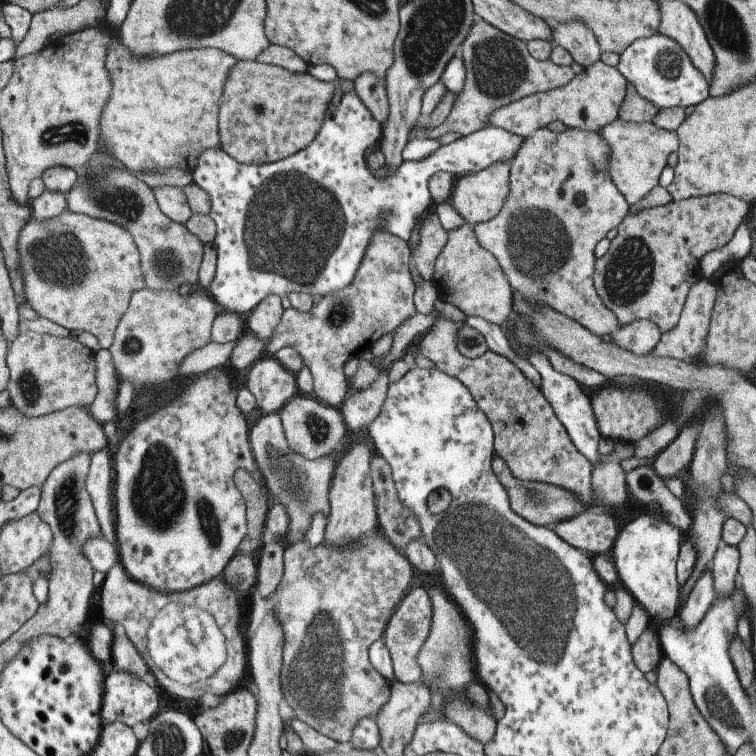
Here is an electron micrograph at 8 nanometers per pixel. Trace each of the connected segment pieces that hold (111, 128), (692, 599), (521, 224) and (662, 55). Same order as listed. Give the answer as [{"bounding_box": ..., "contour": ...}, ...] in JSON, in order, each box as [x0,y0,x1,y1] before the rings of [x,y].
[{"bounding_box":[100,24,238,174],"contour":[[[101,24],[111,38],[105,66],[111,74],[112,90],[101,114],[100,149],[106,149],[132,174],[136,171],[153,171],[176,167],[192,172],[199,154],[206,149],[220,147],[219,106],[224,85],[231,68],[238,60],[233,54],[214,47],[186,49],[159,57],[134,59],[119,41],[116,31]]]},{"bounding_box":[677,567,717,630],"contour":[[[710,567],[706,568],[695,582],[677,616],[677,623],[682,630],[694,630],[717,599],[713,587]]]},{"bounding_box":[473,127,660,356],"contour":[[[542,127],[535,130],[532,136],[526,138],[519,152],[511,160],[511,171],[509,176],[509,195],[504,201],[502,210],[492,219],[478,225],[473,226],[478,242],[487,250],[490,251],[500,263],[501,269],[507,276],[508,282],[518,292],[520,296],[527,298],[535,307],[540,305],[548,305],[550,308],[565,314],[566,317],[571,318],[581,324],[585,329],[590,330],[592,334],[597,337],[608,338],[610,342],[618,345],[625,351],[630,351],[636,356],[651,354],[651,350],[655,349],[656,343],[660,340],[660,327],[651,320],[634,320],[630,324],[621,324],[617,316],[602,302],[602,299],[596,292],[593,274],[595,271],[594,254],[595,246],[610,232],[611,228],[616,228],[624,217],[628,215],[629,204],[624,195],[618,190],[615,182],[612,180],[611,172],[609,171],[609,160],[611,157],[611,146],[608,141],[600,134],[600,132],[587,131],[582,129],[566,129],[555,133],[548,127]]]},{"bounding_box":[616,32,711,109],"contour":[[[659,32],[635,40],[627,46],[627,49],[619,54],[619,63],[616,68],[645,101],[651,102],[659,109],[671,106],[688,108],[688,106],[699,105],[711,96],[709,82],[692,64],[681,46]]]}]

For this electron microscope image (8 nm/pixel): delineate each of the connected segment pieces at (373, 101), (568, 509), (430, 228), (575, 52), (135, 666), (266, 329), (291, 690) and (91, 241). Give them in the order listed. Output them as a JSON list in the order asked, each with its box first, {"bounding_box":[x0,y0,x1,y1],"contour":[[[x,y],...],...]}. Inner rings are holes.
[{"bounding_box":[353,73,389,128],"contour":[[[364,73],[353,83],[355,93],[384,128],[389,117],[389,100],[384,80],[377,79],[372,73]]]},{"bounding_box":[493,456,592,526],"contour":[[[498,456],[493,460],[493,471],[502,483],[503,488],[507,490],[512,510],[533,525],[550,526],[550,524],[566,521],[576,514],[592,511],[587,510],[585,504],[572,491],[566,490],[564,487],[553,485],[552,483],[523,481],[516,478],[510,468],[508,468],[508,465],[503,461],[503,458]],[[532,492],[544,492],[544,496],[536,498],[536,494],[532,494]]]},{"bounding_box":[411,213,447,281],"contour":[[[427,213],[421,226],[421,237],[416,249],[411,251],[413,274],[418,274],[422,280],[430,281],[434,274],[435,262],[439,252],[447,243],[447,232],[440,224],[436,213]]]},{"bounding_box":[553,21,601,69],"contour":[[[578,21],[553,25],[554,44],[565,48],[574,62],[585,69],[601,60],[601,48],[594,33]]]},{"bounding_box":[111,634,157,687],"contour":[[[122,634],[120,638],[113,639],[111,658],[112,664],[116,664],[119,672],[128,673],[143,680],[150,686],[157,687],[155,677],[151,673],[149,666],[143,661],[141,654],[126,635]]]},{"bounding_box":[246,295,284,342],"contour":[[[278,295],[266,297],[254,310],[251,310],[250,317],[246,320],[252,334],[264,342],[273,336],[274,328],[278,326],[284,312],[281,299]]]},{"bounding_box":[267,530,414,742],"contour":[[[380,530],[374,534],[369,534],[368,537],[364,536],[355,541],[355,544],[350,549],[326,547],[323,542],[311,549],[305,540],[298,540],[295,545],[288,545],[288,549],[285,550],[283,554],[283,567],[284,574],[279,588],[267,600],[273,604],[272,610],[275,612],[277,619],[279,617],[286,632],[286,644],[283,650],[283,670],[281,671],[284,698],[287,700],[288,706],[295,710],[296,719],[300,719],[308,724],[308,726],[315,728],[318,732],[336,742],[348,742],[351,740],[353,728],[359,723],[359,720],[366,717],[376,718],[382,706],[390,700],[390,681],[382,677],[378,673],[377,668],[374,668],[369,659],[369,648],[373,642],[383,638],[390,617],[395,613],[399,602],[405,597],[404,592],[410,588],[410,582],[414,578],[414,568],[412,568],[411,562],[407,559],[407,555],[400,552]]]},{"bounding_box":[17,210,145,349],"contour":[[[70,210],[43,221],[31,216],[20,231],[17,250],[26,303],[41,317],[62,325],[71,333],[86,331],[93,334],[99,340],[101,349],[109,349],[130,297],[137,290],[145,288],[140,253],[128,230],[112,221]]]}]

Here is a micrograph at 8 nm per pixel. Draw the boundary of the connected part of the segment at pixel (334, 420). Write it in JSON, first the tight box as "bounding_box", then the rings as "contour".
{"bounding_box":[278,396,348,459],"contour":[[[295,396],[279,410],[278,414],[293,452],[303,454],[309,459],[331,453],[348,434],[340,408],[326,405],[314,398]]]}

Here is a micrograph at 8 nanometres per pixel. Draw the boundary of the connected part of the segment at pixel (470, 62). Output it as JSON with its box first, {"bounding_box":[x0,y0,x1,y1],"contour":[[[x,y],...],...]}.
{"bounding_box":[414,19,575,138],"contour":[[[484,19],[472,26],[461,45],[466,69],[464,88],[453,102],[451,113],[439,127],[426,129],[425,120],[414,126],[414,134],[418,138],[440,138],[450,131],[458,132],[462,137],[472,134],[487,126],[493,110],[534,93],[560,88],[575,75],[570,66],[558,66],[550,59],[539,61],[532,58],[526,42],[498,30]]]}

